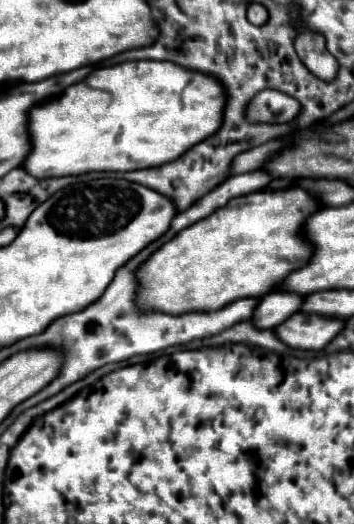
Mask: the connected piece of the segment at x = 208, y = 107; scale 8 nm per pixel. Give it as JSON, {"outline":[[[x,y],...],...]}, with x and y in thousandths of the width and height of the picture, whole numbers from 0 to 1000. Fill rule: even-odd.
{"outline":[[[347,118],[302,130],[274,130],[246,145],[246,153],[218,156],[195,164],[172,183],[150,187],[144,195],[110,198],[88,210],[88,233],[82,233],[82,256],[88,256],[88,275],[93,286],[76,298],[65,321],[99,336],[99,340],[144,340],[144,336],[218,336],[240,328],[370,328],[393,321],[427,321],[449,313],[472,313],[483,305],[500,305],[517,298],[528,282],[545,282],[562,275],[562,267],[579,267],[585,260],[602,260],[619,248],[619,237],[630,233],[630,202],[641,195],[641,176],[630,176],[630,160],[602,153],[602,145],[585,145],[573,137],[540,137],[528,130],[506,130],[506,122],[483,118]]]}

